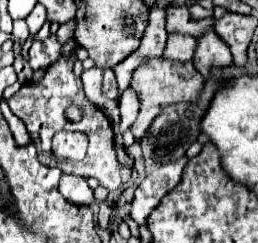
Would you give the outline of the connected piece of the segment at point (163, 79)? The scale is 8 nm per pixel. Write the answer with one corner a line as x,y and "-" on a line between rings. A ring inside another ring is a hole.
156,58
156,60
148,60
146,64
142,64
134,72
130,86
140,94
140,102
142,102
140,114
138,114
136,122
132,124
136,140
142,140
144,136
148,136
150,124
162,112
162,108
166,108
170,104
176,104
176,102
198,102
200,92
204,88
204,78
194,68
192,62
178,62
178,60
168,60
168,58

